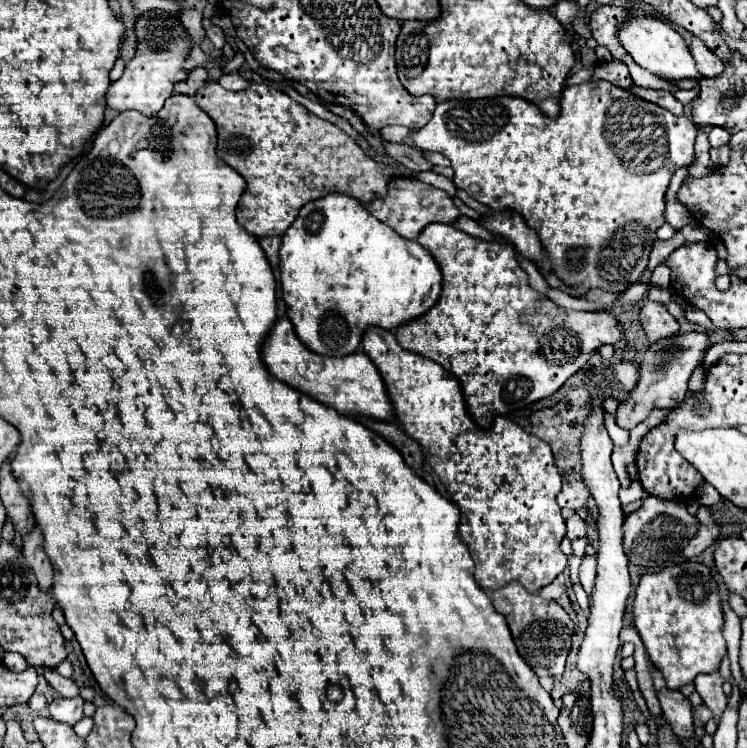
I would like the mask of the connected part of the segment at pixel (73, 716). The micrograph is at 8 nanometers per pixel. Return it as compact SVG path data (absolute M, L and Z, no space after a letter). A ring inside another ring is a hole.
M57 697L51 701L49 711L51 711L53 719L75 725L79 719L83 719L83 705L85 705L85 701L81 697L73 697L73 699Z

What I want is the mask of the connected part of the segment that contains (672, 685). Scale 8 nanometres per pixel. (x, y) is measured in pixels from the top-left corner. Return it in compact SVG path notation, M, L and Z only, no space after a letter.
M685 561L659 573L643 575L637 587L633 615L647 655L667 679L669 689L681 689L693 683L699 673L719 669L727 653L723 639L723 595L703 563Z

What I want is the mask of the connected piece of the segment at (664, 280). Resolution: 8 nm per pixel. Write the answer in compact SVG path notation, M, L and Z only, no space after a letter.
M665 263L657 265L655 271L653 271L653 277L651 277L651 285L655 285L655 287L669 287L669 275L671 275L671 269Z

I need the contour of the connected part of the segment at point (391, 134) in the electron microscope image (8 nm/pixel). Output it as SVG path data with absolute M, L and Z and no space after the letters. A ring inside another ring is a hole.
M389 125L389 127L383 127L383 129L381 129L383 139L387 139L387 141L391 141L391 143L401 143L407 133L409 133L409 129L403 127L403 125Z

